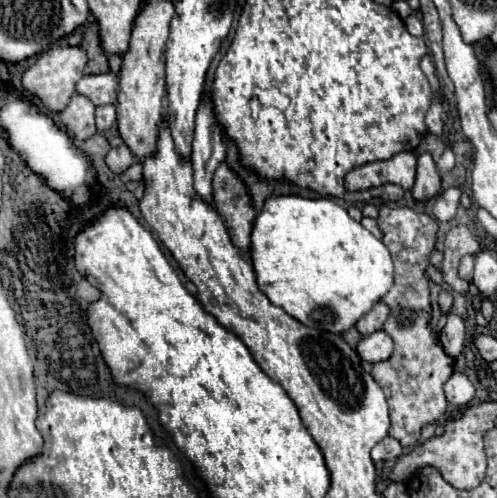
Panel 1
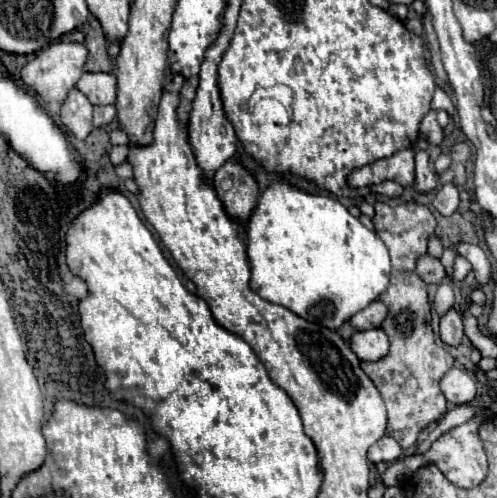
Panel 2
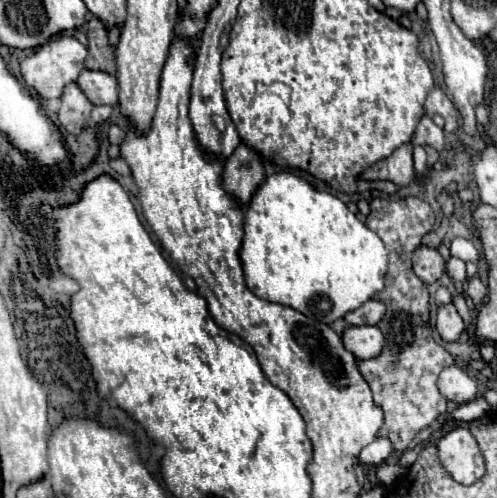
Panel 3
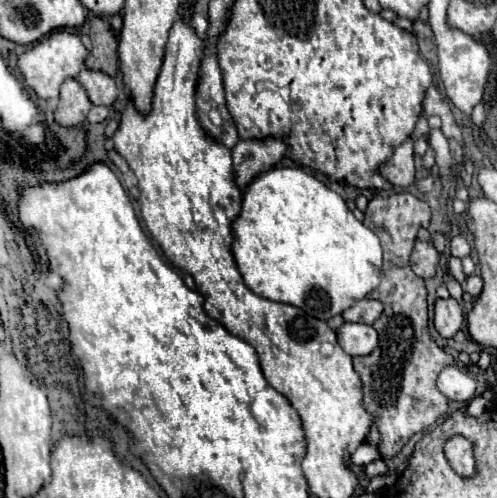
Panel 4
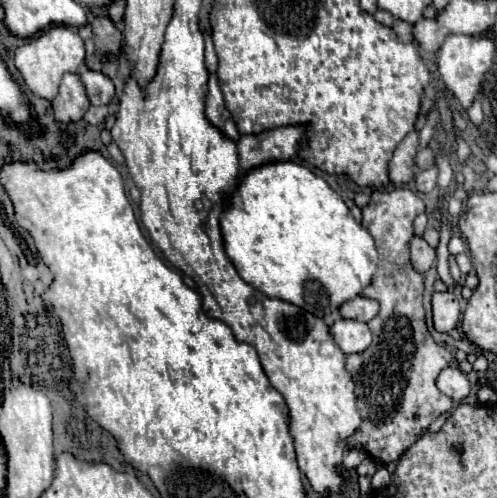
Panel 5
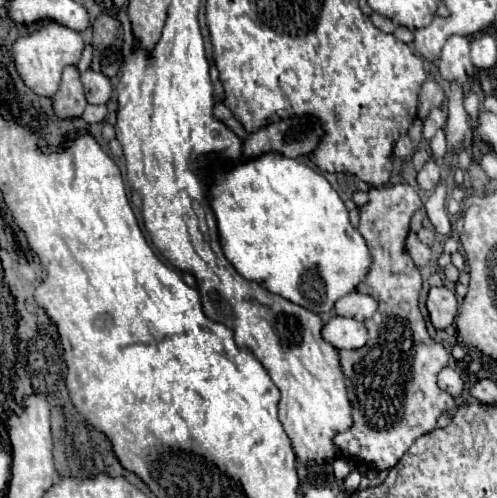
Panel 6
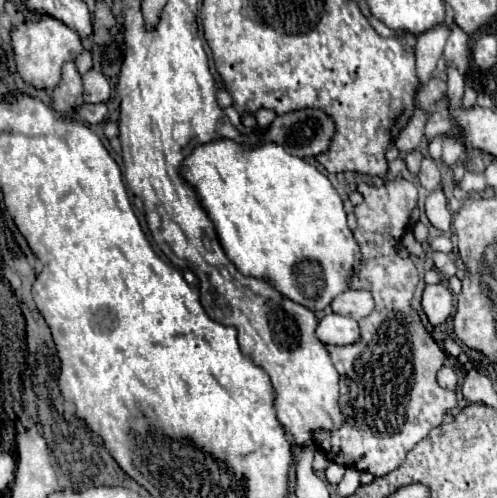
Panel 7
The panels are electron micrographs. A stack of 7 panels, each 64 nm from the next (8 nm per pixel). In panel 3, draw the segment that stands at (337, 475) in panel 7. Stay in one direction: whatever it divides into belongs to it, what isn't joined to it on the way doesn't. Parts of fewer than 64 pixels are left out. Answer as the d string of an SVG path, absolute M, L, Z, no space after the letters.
M376 438L372 444L364 446L360 452L360 462L362 464L380 464L384 462L388 456L392 456L392 444L386 438Z

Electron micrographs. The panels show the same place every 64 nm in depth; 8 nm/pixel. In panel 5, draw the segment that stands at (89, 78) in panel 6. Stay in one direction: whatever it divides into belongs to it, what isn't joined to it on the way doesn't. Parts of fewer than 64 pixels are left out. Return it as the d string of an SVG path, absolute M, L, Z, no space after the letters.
M82 66L78 76L80 76L82 84L86 86L90 104L108 104L114 98L114 84L102 72L94 72L94 70L88 70L86 66Z

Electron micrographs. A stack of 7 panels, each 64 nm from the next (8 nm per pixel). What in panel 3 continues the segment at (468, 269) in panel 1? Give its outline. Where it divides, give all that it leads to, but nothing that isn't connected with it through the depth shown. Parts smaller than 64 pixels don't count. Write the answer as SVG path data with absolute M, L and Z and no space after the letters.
M450 258L446 262L446 272L452 280L458 280L458 282L464 282L466 280L466 264L458 258Z

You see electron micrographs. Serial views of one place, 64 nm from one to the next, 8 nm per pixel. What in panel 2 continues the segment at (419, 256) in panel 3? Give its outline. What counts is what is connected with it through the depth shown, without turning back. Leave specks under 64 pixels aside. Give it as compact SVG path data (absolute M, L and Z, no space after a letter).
M424 254L416 262L416 272L426 282L439 284L446 275L445 269L438 258L432 258L430 254Z

